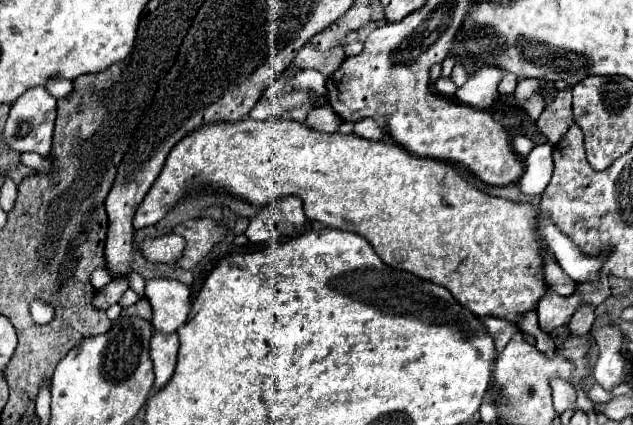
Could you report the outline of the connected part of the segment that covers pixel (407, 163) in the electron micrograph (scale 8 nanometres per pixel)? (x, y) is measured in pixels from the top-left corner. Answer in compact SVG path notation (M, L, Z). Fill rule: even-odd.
M242 119L242 121L236 121L236 123L228 123L228 125L220 125L220 123L212 123L212 125L204 125L204 129L196 131L196 133L190 133L188 137L184 137L184 141L180 141L172 153L168 155L158 179L154 181L154 185L150 187L150 191L146 193L144 201L138 205L136 209L136 215L134 215L134 229L142 229L142 227L148 227L148 225L154 225L158 223L166 211L178 203L180 197L184 197L190 189L198 189L202 185L208 185L208 187L218 187L218 189L228 189L232 191L234 195L258 205L258 207L264 207L264 205L270 205L272 201L278 201L278 197L286 197L286 195L298 195L304 203L304 213L308 215L308 219L312 221L320 221L322 225L326 227L334 227L334 229L340 229L340 231L350 231L350 233L356 233L360 237L364 237L372 247L374 251L378 253L378 257L390 265L390 267L396 267L396 269L404 269L408 273L414 273L416 277L422 277L426 281L432 281L436 285L442 285L446 287L448 291L454 293L456 301L462 303L462 305L468 305L468 309L472 313L476 313L478 317L500 317L500 319L506 319L506 321L516 321L518 317L530 313L530 311L536 311L536 305L540 301L542 295L550 293L550 287L546 285L544 281L544 253L548 251L548 245L544 243L544 239L538 235L538 215L540 215L540 209L538 205L532 205L532 203L514 203L514 201L508 201L508 199L502 199L502 197L490 197L482 191L478 191L476 187L472 187L458 171L456 167L450 163L450 161L442 161L442 159L430 159L430 157L416 157L408 151L404 151L400 145L392 143L392 141L368 141L364 137L356 137L354 133L322 133L322 131L314 131L314 129L308 129L304 123L296 123L296 121L290 121L290 119L266 119L266 121L254 121L254 119Z

